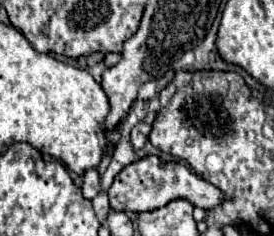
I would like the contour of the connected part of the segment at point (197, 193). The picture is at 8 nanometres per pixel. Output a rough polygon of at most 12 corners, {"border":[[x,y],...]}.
{"border":[[147,155],[115,177],[113,211],[159,209],[173,199],[217,207],[221,189],[175,161]]}

